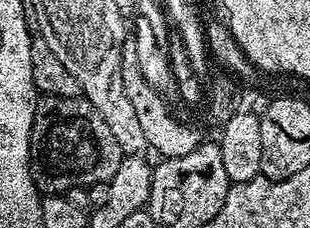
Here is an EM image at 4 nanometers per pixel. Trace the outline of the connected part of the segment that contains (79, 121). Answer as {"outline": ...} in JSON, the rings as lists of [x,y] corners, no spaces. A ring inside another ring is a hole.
{"outline":[[[82,96],[39,99],[30,135],[30,163],[39,193],[63,194],[72,187],[89,189],[91,184],[109,184],[123,157],[120,142],[108,130],[108,122],[100,118],[100,110]]]}

